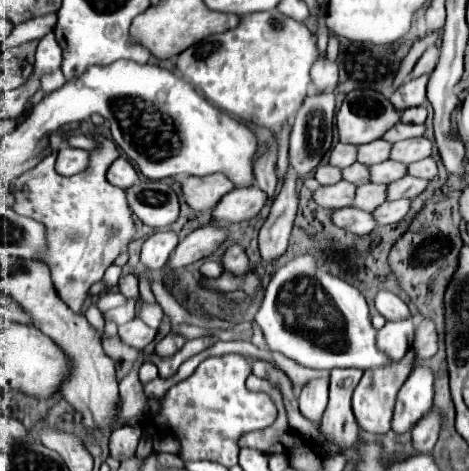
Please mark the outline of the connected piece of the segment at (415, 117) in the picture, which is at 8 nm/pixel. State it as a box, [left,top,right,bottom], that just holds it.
[402,106,426,124]

